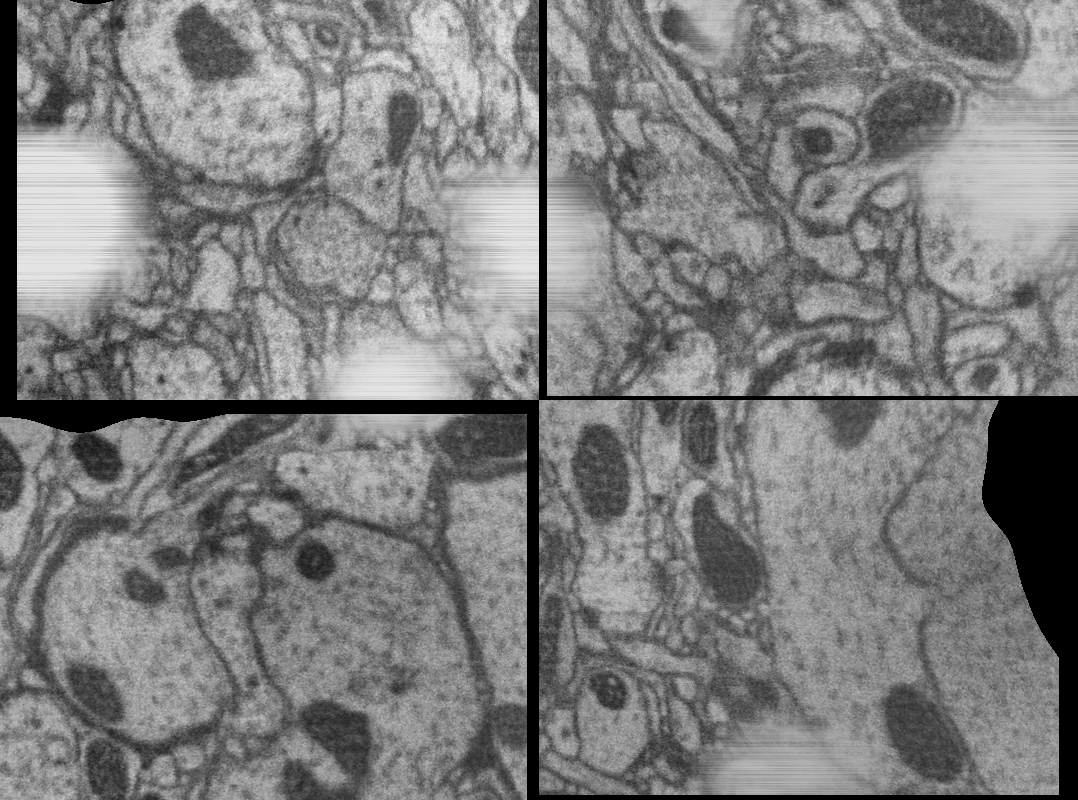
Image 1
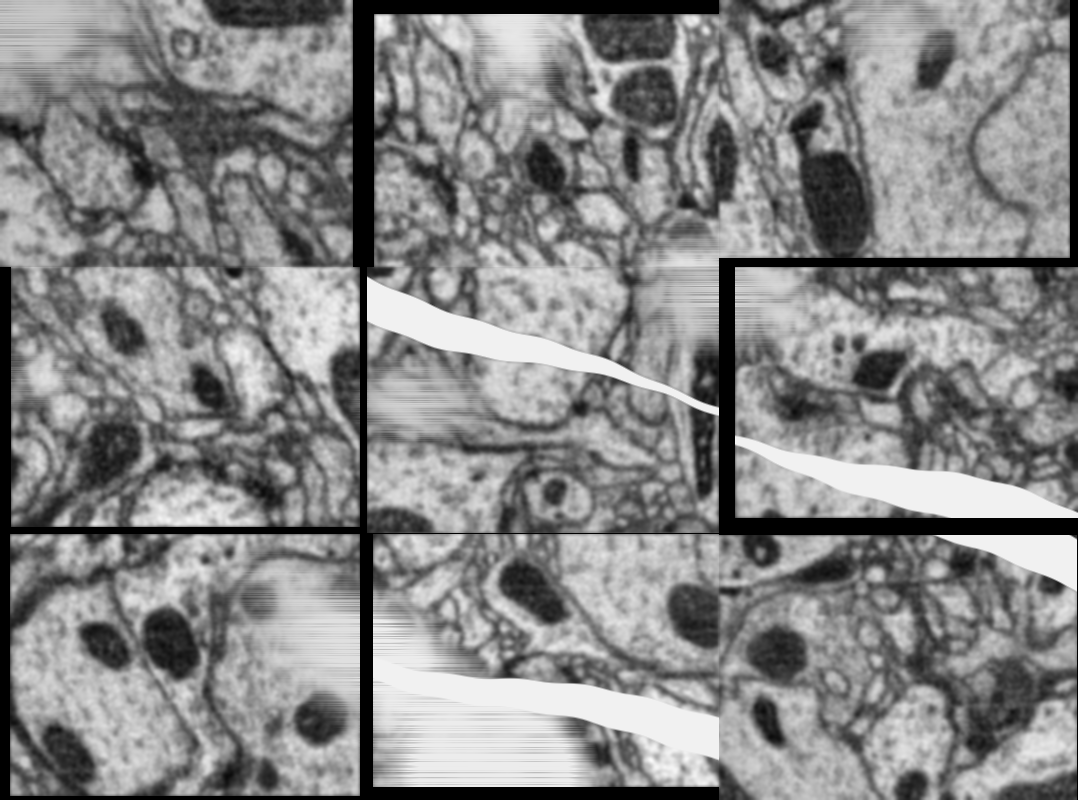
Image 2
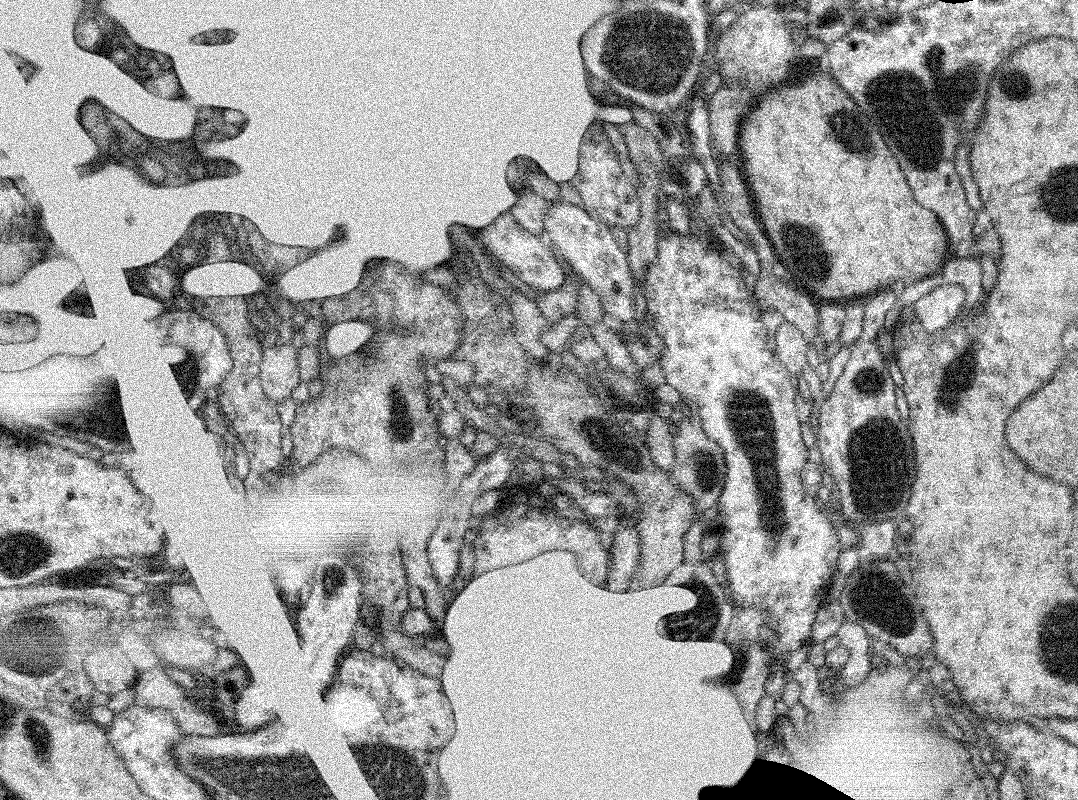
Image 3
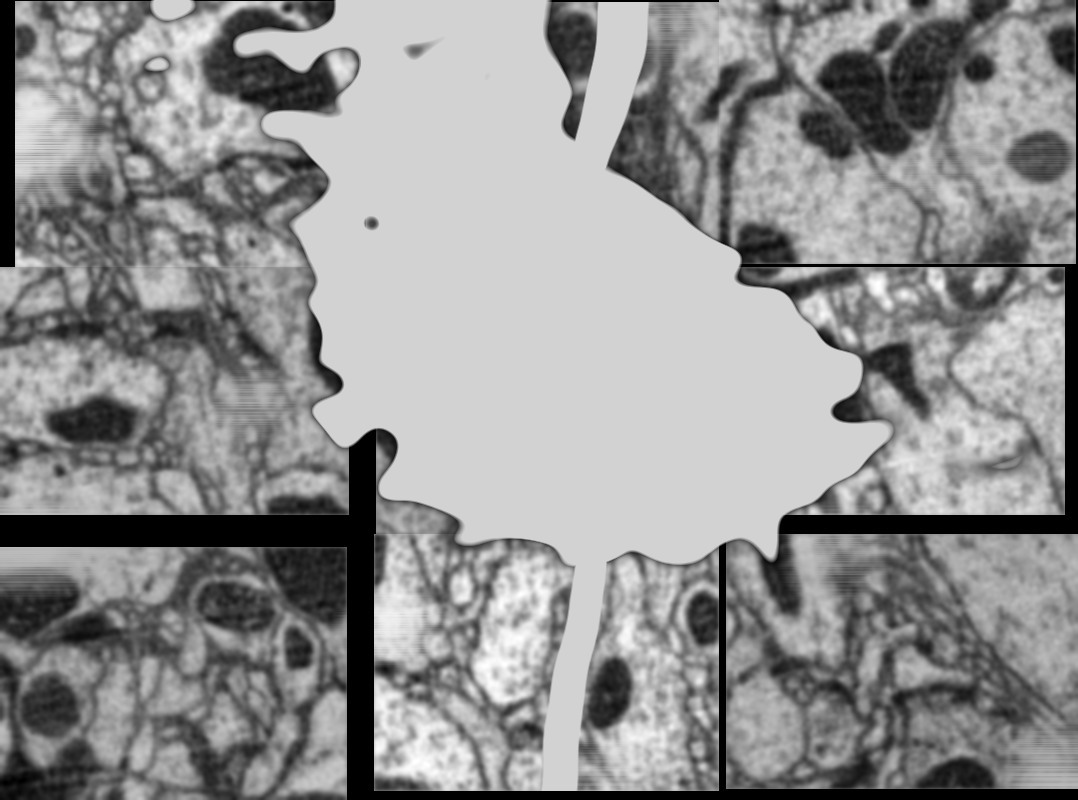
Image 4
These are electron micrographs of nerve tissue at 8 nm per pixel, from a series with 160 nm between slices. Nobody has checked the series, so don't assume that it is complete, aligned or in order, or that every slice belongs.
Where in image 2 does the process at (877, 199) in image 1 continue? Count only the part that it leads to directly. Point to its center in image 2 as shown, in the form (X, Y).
(446, 281)

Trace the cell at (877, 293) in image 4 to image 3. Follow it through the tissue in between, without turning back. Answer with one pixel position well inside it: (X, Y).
(938, 308)

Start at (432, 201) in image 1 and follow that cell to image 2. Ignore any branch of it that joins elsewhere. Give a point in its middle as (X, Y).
(475, 160)

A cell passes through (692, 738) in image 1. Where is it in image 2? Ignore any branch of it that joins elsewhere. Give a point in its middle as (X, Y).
(478, 631)

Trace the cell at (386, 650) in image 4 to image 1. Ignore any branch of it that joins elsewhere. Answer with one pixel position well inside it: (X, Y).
(822, 137)

